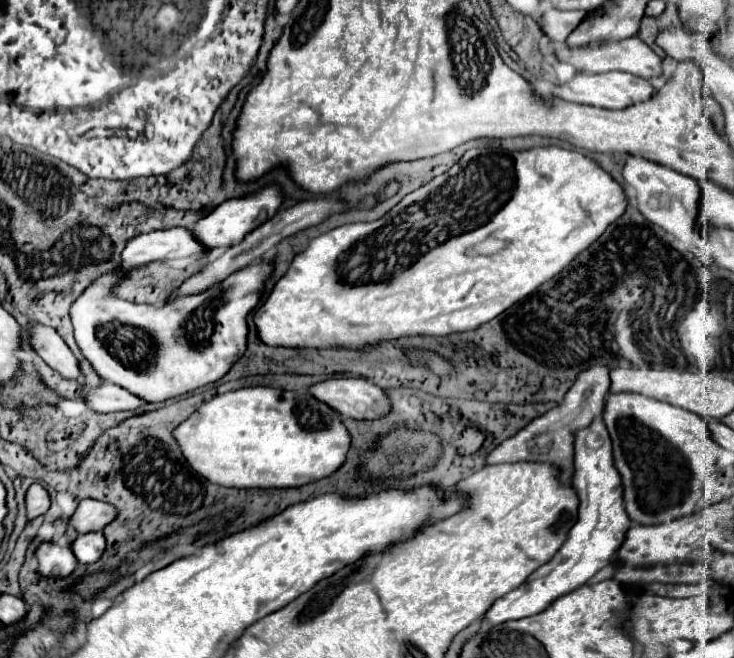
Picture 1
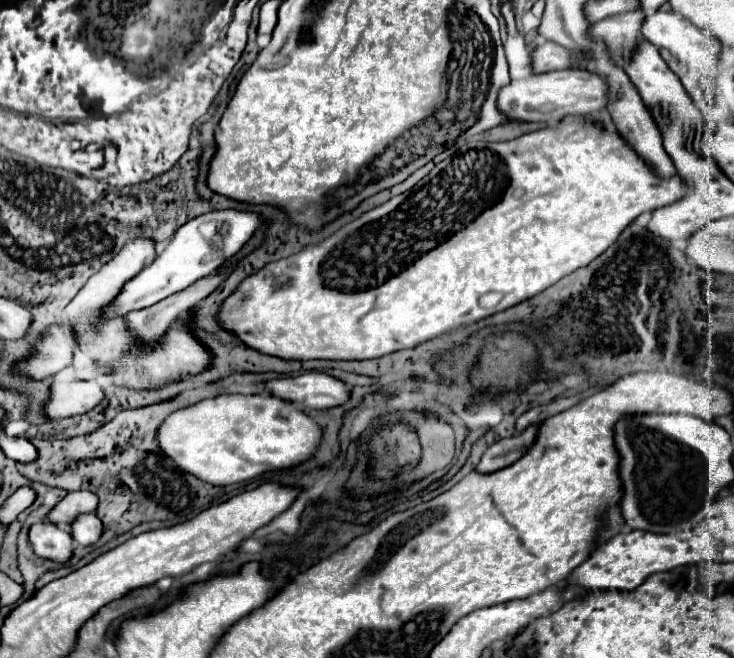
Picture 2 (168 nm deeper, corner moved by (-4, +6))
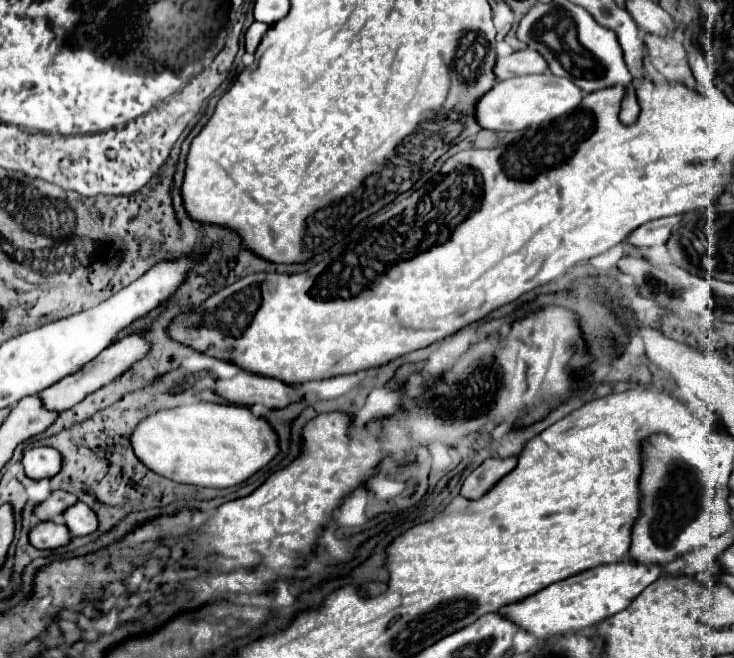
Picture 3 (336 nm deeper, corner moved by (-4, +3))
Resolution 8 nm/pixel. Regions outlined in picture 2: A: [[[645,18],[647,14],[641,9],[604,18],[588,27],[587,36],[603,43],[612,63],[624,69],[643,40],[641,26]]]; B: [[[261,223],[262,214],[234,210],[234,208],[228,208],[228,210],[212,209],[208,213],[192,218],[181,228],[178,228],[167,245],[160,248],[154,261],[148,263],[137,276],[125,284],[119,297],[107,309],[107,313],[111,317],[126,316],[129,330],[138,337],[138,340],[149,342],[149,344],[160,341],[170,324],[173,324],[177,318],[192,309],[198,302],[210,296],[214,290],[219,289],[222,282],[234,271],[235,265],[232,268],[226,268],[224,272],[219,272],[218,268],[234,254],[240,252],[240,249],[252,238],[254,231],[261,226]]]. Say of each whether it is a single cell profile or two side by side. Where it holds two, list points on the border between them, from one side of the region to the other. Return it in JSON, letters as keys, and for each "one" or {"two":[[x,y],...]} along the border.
{"A":"one","B":{"two":[[217,269],[198,277],[184,289],[170,293],[150,305],[136,308],[126,316]]}}

